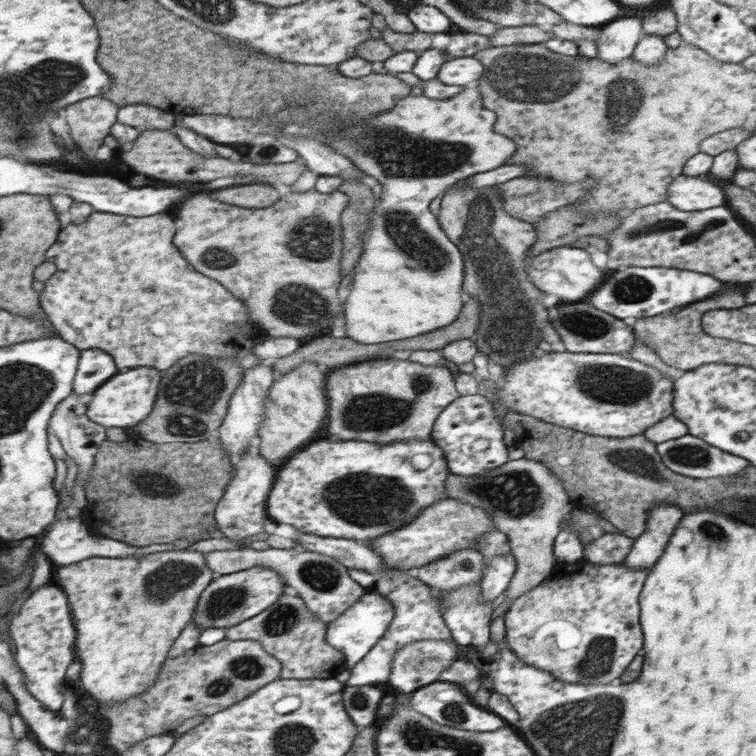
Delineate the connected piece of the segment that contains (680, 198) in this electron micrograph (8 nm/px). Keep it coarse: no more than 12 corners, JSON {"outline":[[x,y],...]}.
{"outline":[[703,177],[669,184],[673,208],[683,212],[727,204],[723,190]]}

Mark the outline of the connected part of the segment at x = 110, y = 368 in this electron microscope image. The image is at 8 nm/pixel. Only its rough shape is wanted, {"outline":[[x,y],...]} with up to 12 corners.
{"outline":[[95,348],[82,351],[74,392],[93,394],[121,372],[113,356]]}

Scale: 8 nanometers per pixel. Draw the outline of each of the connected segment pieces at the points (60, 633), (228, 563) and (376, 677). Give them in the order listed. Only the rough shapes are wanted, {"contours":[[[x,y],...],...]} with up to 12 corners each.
{"contours":[[[43,585],[8,626],[29,691],[55,713],[77,660],[67,592]],[[298,548],[213,550],[215,577],[265,566],[333,622],[366,592],[343,566]],[[392,568],[373,589],[393,620],[345,686],[387,684],[399,647],[452,640],[430,588]]]}

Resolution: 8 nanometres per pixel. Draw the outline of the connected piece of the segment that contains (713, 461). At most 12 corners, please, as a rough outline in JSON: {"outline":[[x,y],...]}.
{"outline":[[689,434],[659,443],[667,468],[686,477],[731,477],[740,456]]}

